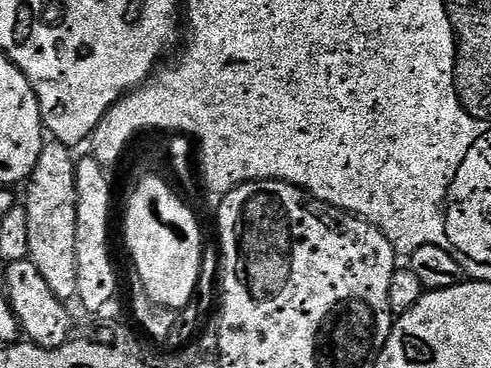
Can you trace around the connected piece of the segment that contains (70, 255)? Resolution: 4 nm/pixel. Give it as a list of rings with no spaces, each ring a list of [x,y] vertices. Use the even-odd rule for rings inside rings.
[[[46,142],[42,145],[40,162],[32,182],[25,185],[24,207],[28,214],[29,260],[44,274],[44,282],[52,294],[64,302],[70,302],[78,295],[78,255],[76,242],[78,234],[78,194],[76,192],[76,156],[67,145]]]

